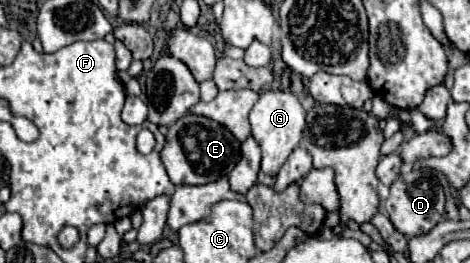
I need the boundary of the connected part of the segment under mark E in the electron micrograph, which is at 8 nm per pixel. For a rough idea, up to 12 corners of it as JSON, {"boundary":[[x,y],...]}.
{"boundary":[[204,116],[168,128],[160,158],[170,180],[228,176],[238,140]]}

